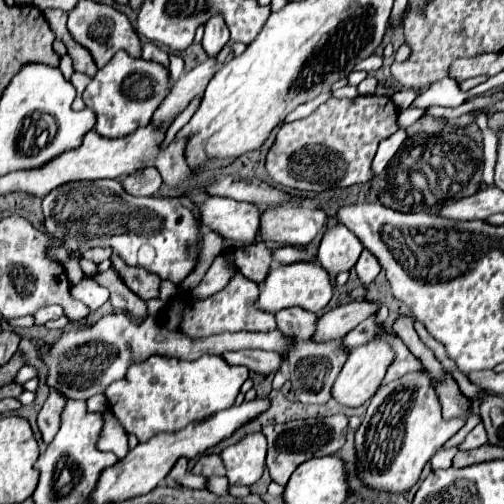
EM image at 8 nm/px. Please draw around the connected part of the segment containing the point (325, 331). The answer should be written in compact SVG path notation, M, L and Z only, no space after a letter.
M360 301L360 303L346 303L330 309L316 321L314 337L316 343L328 343L342 339L348 331L352 331L360 321L364 321L368 315L378 311L380 305L374 301Z

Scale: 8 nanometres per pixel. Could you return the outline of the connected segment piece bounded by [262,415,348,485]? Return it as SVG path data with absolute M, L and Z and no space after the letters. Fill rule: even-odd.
M332 415L332 417L322 417L322 419L298 419L298 421L290 421L290 423L282 423L282 425L264 427L262 433L268 439L268 457L266 457L268 471L276 483L286 485L292 471L300 463L340 451L340 447L346 443L348 417Z

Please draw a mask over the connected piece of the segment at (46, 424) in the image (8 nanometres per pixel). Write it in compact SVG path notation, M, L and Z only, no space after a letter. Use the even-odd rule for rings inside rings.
M50 391L42 411L38 413L38 427L46 443L50 443L56 437L56 431L60 427L60 411L64 411L64 403L68 403L68 399L64 399L60 391Z

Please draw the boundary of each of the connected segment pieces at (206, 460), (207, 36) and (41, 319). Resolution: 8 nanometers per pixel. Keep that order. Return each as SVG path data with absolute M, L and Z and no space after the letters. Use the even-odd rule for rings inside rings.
M210 453L210 455L202 455L202 457L196 461L196 465L192 467L192 473L194 473L194 475L196 475L196 473L220 473L220 475L224 475L226 469L224 469L222 459L220 459L218 455Z
M212 15L212 19L208 19L208 23L206 23L202 47L210 57L214 57L224 47L228 37L230 37L230 31L224 23L224 17L222 15Z
M48 305L48 307L42 307L34 313L34 319L36 319L36 325L44 325L46 321L50 319L60 319L64 315L62 307L56 307L56 305Z

